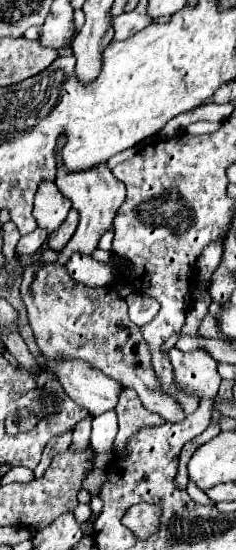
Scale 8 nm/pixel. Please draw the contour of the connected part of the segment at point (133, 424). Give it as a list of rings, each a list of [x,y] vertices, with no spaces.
[[[131,394],[131,396],[121,396],[119,404],[115,406],[117,418],[119,418],[119,432],[115,438],[115,454],[123,456],[125,454],[125,442],[139,430],[145,426],[155,426],[155,424],[163,424],[165,420],[158,414],[149,412],[145,409],[139,400],[139,396]]]

